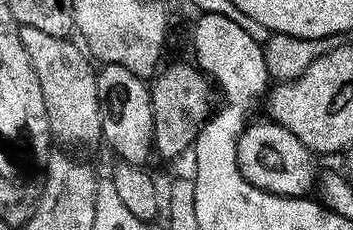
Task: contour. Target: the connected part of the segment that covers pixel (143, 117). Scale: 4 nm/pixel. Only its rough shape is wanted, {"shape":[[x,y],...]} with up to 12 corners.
{"shape":[[127,66],[97,72],[102,141],[126,165],[153,147],[150,85]]}

